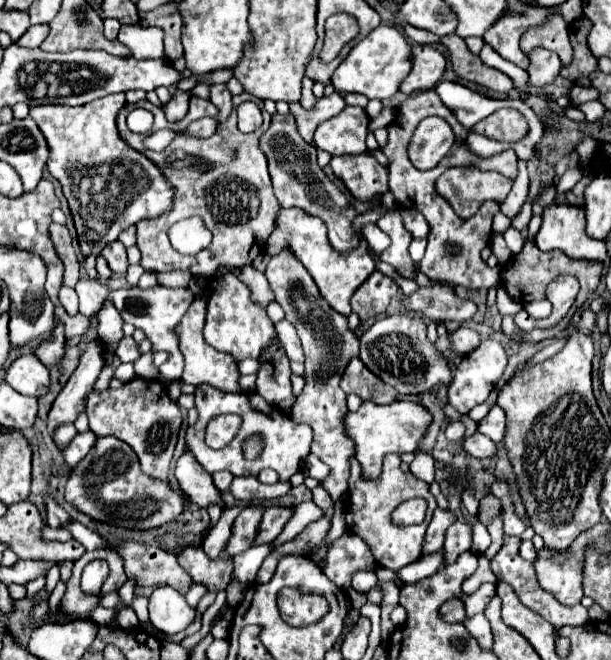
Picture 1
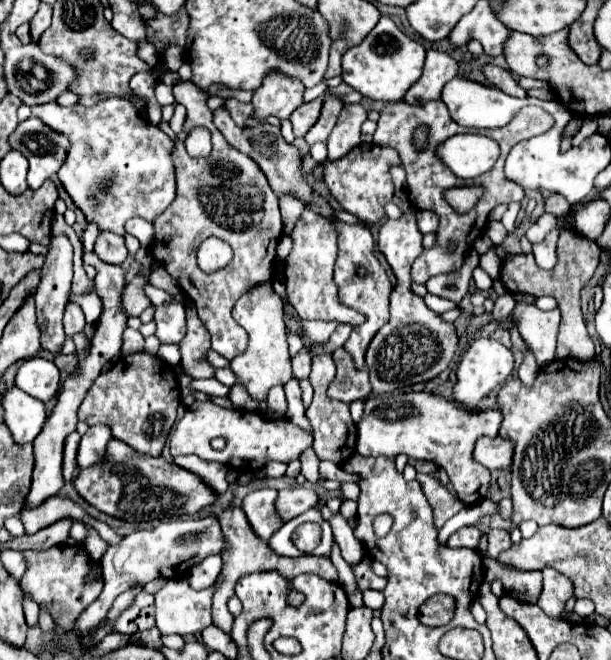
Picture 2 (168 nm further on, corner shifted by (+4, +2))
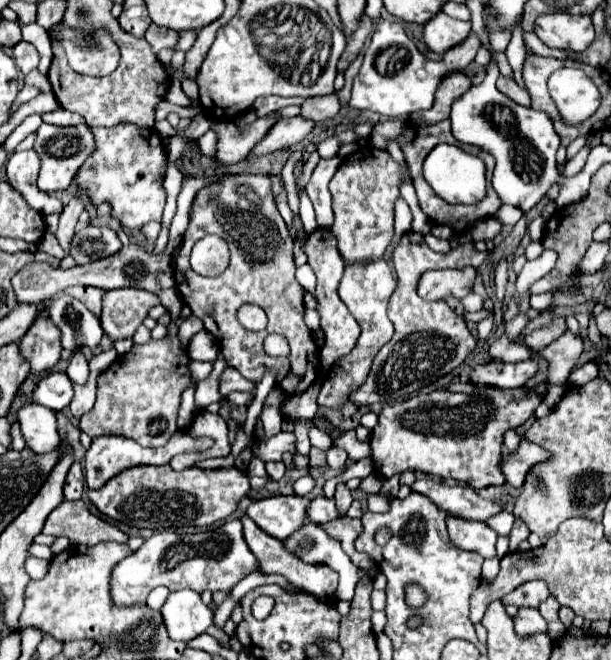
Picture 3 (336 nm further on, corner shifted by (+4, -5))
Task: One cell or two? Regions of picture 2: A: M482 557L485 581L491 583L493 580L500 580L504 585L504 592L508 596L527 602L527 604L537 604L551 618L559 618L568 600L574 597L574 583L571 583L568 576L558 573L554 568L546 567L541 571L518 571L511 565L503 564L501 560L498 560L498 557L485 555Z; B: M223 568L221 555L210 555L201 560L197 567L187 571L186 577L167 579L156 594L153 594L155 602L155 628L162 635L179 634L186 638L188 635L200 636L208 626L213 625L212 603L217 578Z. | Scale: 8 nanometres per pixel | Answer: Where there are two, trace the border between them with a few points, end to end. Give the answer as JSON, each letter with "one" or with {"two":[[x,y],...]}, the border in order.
{"A":{"two":[[541,571],[542,588],[537,603]]},"B":{"two":[[186,577],[187,582],[197,590],[206,588],[214,582],[216,583]]}}

